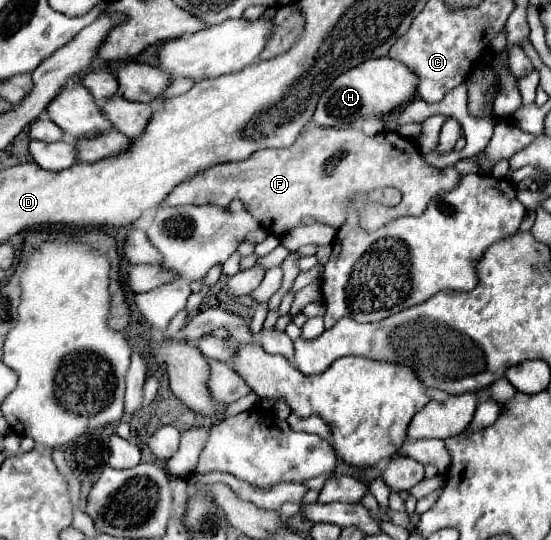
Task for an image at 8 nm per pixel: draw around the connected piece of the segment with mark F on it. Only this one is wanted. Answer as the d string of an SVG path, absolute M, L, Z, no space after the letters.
M306 124L300 130L296 142L282 150L258 150L246 162L230 162L226 166L214 166L214 170L204 170L196 174L192 180L182 182L166 198L168 206L182 206L182 204L214 204L226 208L234 198L244 202L244 208L258 220L258 224L274 236L286 236L296 226L302 224L304 218L314 218L318 224L326 226L342 226L344 222L344 204L356 192L370 192L376 188L398 188L402 192L402 204L396 206L400 216L418 216L426 208L428 200L442 190L452 190L458 184L460 174L456 168L438 170L422 160L422 152L418 150L416 142L404 138L396 132L380 132L376 136L366 136L362 130L356 128L322 128L314 124Z

